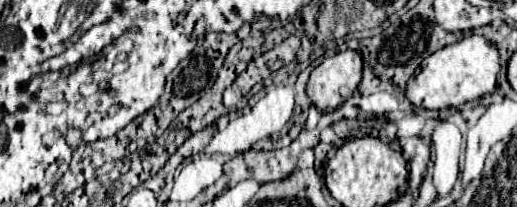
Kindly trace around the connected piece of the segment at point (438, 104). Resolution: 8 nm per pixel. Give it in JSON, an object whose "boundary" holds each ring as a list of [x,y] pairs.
{"boundary":[[[471,35],[427,57],[421,63],[419,73],[413,75],[407,83],[407,99],[415,107],[433,109],[433,111],[459,107],[467,101],[477,101],[479,97],[493,93],[497,87],[499,69],[501,69],[501,61],[499,61],[497,47],[481,35]]]}

